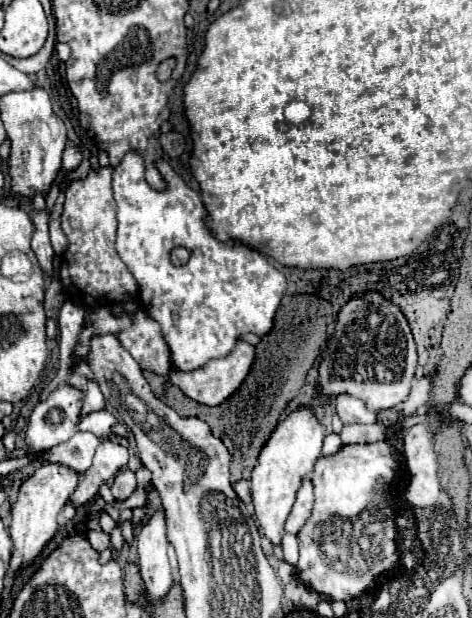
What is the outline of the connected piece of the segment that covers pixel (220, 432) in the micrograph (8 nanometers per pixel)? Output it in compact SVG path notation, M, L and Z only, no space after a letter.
M285 295L275 315L275 327L255 347L255 363L243 387L239 387L227 399L227 403L221 403L217 407L207 407L193 399L187 399L167 379L167 375L155 375L151 371L145 371L143 375L149 381L151 391L177 415L203 419L211 427L211 433L225 443L231 453L231 483L235 485L241 479L249 479L251 469L259 461L259 451L271 437L271 431L277 427L289 401L299 395L299 389L303 387L321 345L327 341L329 321L333 321L333 305L327 303L327 299L319 299L319 295Z

